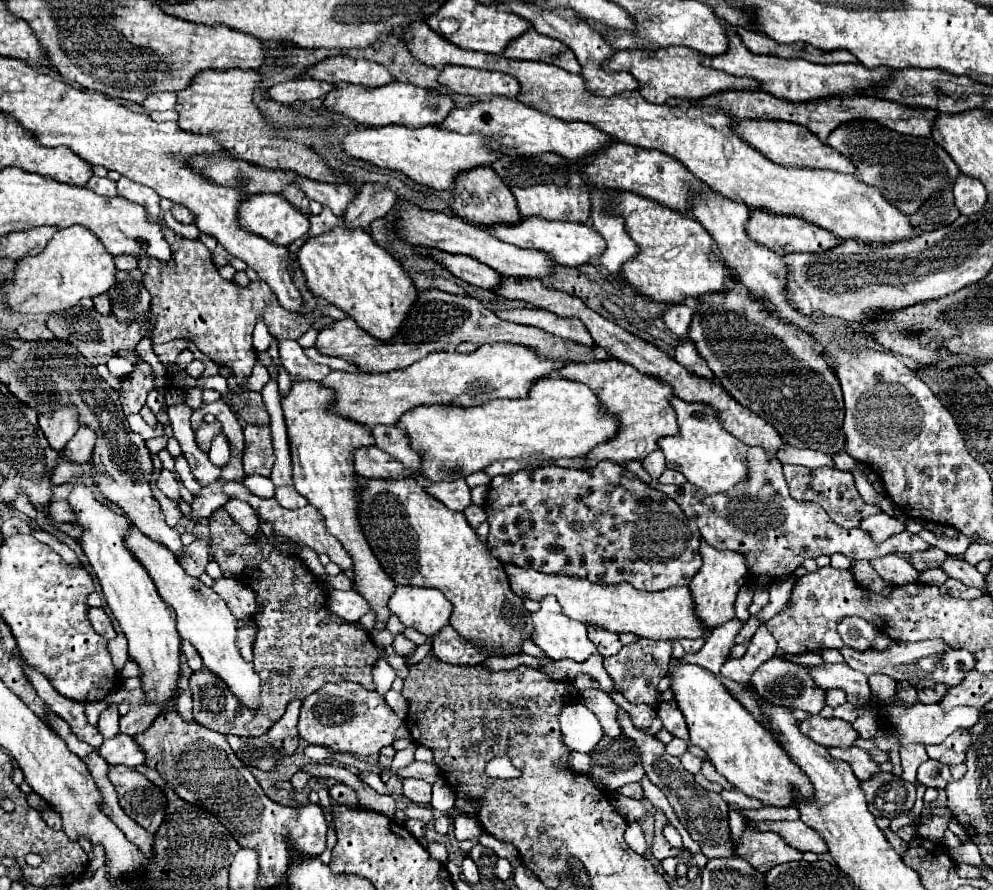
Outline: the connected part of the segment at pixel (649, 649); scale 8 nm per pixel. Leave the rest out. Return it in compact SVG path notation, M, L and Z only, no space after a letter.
M639 638L633 644L623 646L615 656L605 658L605 670L613 678L619 692L633 704L657 704L657 684L661 678L667 676L671 660L671 642L655 642L649 638Z

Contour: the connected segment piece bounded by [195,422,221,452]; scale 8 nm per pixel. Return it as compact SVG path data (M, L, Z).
M215 422L215 424L203 424L203 426L195 432L195 440L197 440L197 444L207 452L209 446L211 446L211 438L213 438L213 434L217 434L219 430L221 430L221 424L219 424L219 422Z

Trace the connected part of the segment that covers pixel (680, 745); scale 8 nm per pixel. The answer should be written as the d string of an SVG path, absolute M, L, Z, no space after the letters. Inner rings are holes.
M673 738L673 740L665 746L665 750L667 750L668 754L678 758L687 752L687 748L687 744L685 744L683 740L679 740L679 738Z

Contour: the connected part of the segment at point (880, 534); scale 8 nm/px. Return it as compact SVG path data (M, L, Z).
M881 512L881 514L865 518L859 528L865 530L867 534L871 534L875 538L875 542L881 542L881 540L887 540L891 534L905 530L905 524L901 524L897 518L891 518Z

